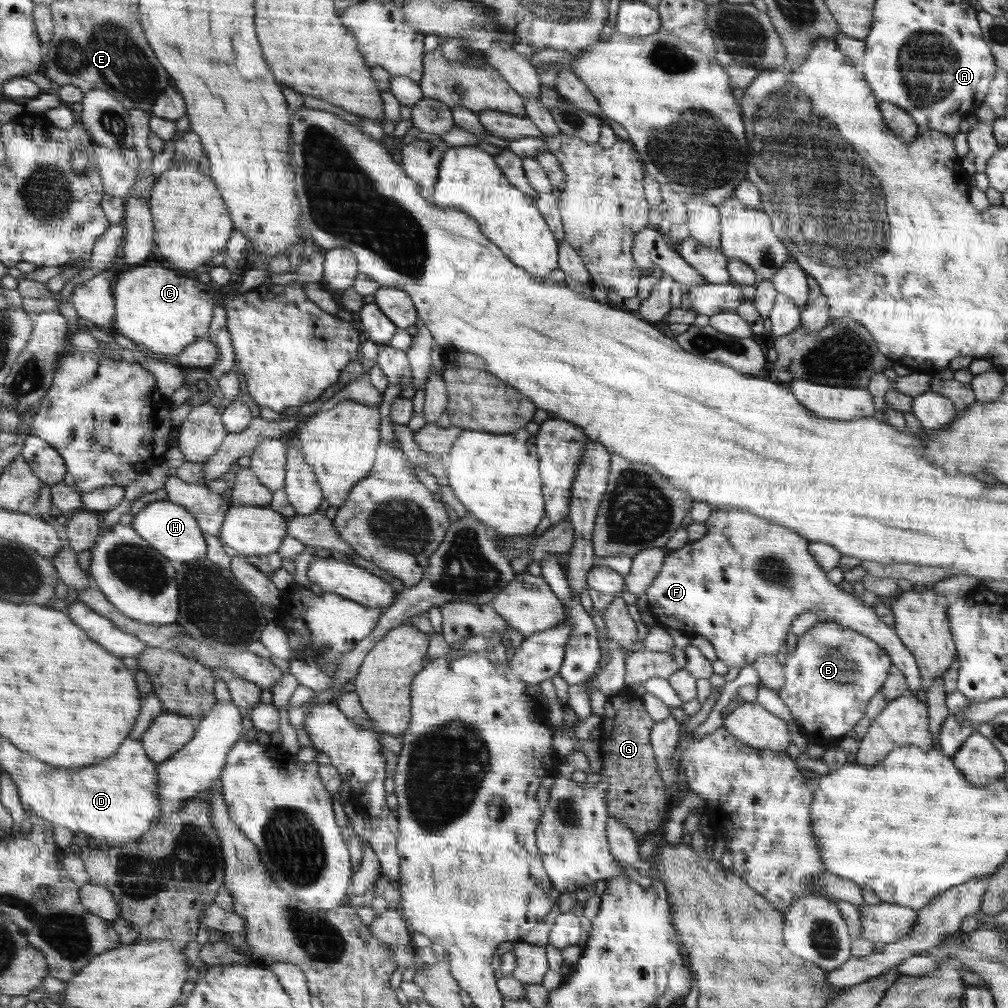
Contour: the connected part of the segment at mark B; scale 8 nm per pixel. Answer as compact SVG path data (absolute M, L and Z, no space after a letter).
M822 620L818 621L818 623L807 630L802 636L798 636L796 648L792 654L786 658L786 662L783 667L784 686L782 686L782 688L778 688L778 690L774 690L774 692L778 694L786 706L788 706L792 712L792 715L796 718L794 722L797 724L799 730L808 742L828 746L834 745L835 743L838 744L839 740L846 736L846 732L853 730L856 723L865 717L865 712L868 710L869 703L877 692L881 690L881 687L884 686L885 680L889 676L889 671L892 667L892 658L889 656L889 653L885 651L885 649L883 649L879 644L876 644L874 640L870 640L868 636L864 636L863 633L856 632L856 630L852 630L852 628L846 628L846 626L842 626L842 624L836 624L836 622Z

